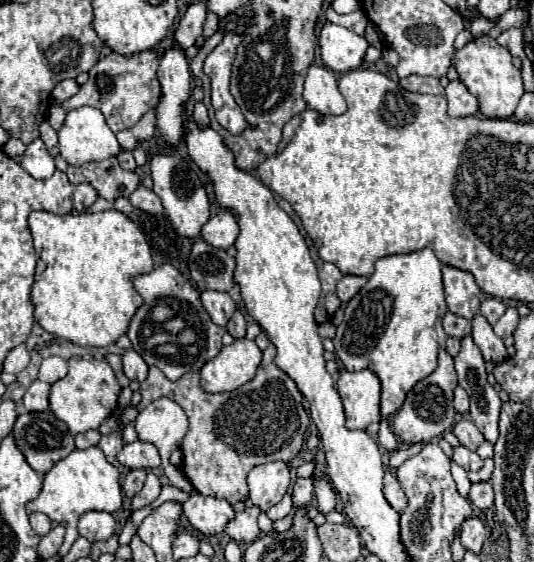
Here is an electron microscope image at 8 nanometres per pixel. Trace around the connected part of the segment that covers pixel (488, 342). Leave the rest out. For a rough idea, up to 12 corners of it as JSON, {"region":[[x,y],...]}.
{"region":[[480,313],[472,319],[472,339],[486,361],[508,359],[502,339]]}

